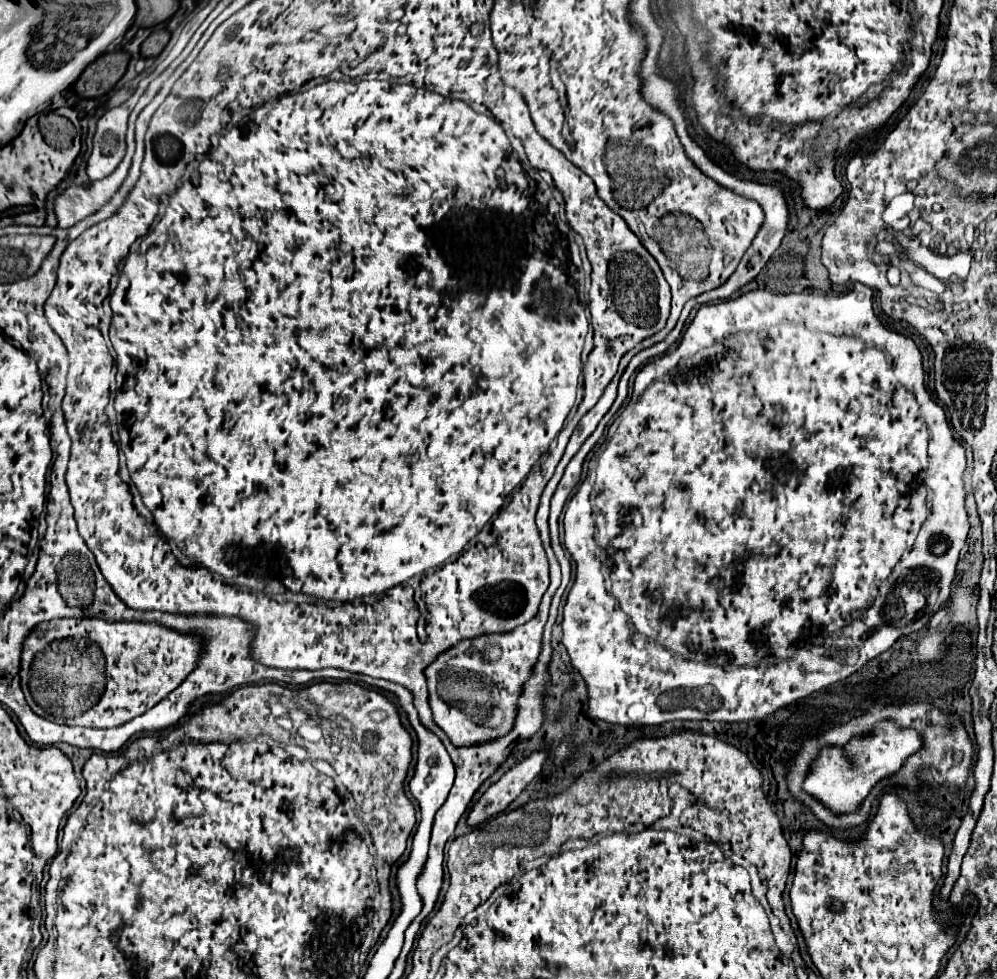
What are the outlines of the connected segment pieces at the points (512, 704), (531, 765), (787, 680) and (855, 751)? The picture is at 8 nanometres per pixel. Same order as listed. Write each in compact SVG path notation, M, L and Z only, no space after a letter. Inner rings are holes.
M594 406L576 426L566 452L552 476L552 480L546 486L546 492L542 494L540 500L540 508L536 514L536 524L542 536L542 544L546 550L546 556L550 560L550 586L546 590L546 594L542 596L538 614L528 620L522 626L516 626L510 632L494 632L494 636L488 636L488 640L494 640L502 646L502 658L496 664L484 666L484 662L480 660L480 656L476 656L480 652L480 648L488 642L488 640L480 640L480 636L476 636L474 640L460 640L458 644L454 644L454 648L448 648L446 652L442 652L424 672L426 672L426 682L428 682L428 692L430 692L430 708L434 714L434 722L446 732L446 736L450 738L450 742L454 746L468 746L468 744L480 744L484 740L490 738L498 738L506 732L510 732L514 716L516 716L516 698L522 690L522 684L526 682L532 666L538 660L540 654L540 638L542 638L542 628L546 624L548 618L548 608L550 608L550 600L556 592L556 588L560 586L560 564L552 552L550 546L550 534L548 534L548 510L550 510L550 498L556 492L556 486L568 466L568 462L572 460L572 456L578 452L578 448L584 444L584 440L594 432L594 428L598 426L598 422L604 418L604 414L610 410L610 406Z
M546 750L532 752L526 760L512 766L498 782L494 782L474 804L474 808L466 816L468 826L478 826L488 818L506 810L506 806L532 782L532 778L540 772L546 760Z
M856 284L856 286L854 286L854 290L852 290L852 292L848 292L848 294L844 294L844 295L841 295L841 296L817 296L817 295L813 295L813 294L809 294L809 293L805 293L805 292L803 292L803 293L788 293L788 294L775 294L775 293L773 293L773 292L766 292L766 290L754 290L754 292L746 292L746 294L740 294L740 296L738 296L738 298L734 298L734 300L724 300L724 302L718 302L718 304L706 304L706 305L702 305L702 308L700 308L700 310L698 310L698 314L696 314L696 318L694 318L694 320L692 320L692 324L690 324L690 326L688 326L688 328L686 328L686 332L684 332L684 336L682 336L682 340L680 340L680 344L678 344L678 348L676 348L676 350L672 350L672 352L668 352L668 354L664 354L664 356L662 356L662 357L660 357L660 358L655 358L655 359L653 359L653 360L651 360L651 361L649 361L649 362L648 362L648 364L646 364L646 366L644 366L644 368L642 368L642 370L640 370L640 372L638 372L638 374L636 374L636 376L635 376L635 380L634 380L634 384L633 384L633 397L632 397L632 402L633 402L633 401L635 401L635 402L634 402L634 404L632 404L632 406L628 406L628 408L626 408L626 410L624 410L624 412L622 412L622 414L620 414L620 416L618 416L618 418L616 418L616 422L614 422L614 424L612 424L612 428L610 428L610 432L608 432L608 442L606 442L606 446L604 446L604 444L605 444L605 442L604 442L604 443L603 443L603 444L602 444L602 446L601 446L601 449L600 449L600 451L599 451L599 452L598 452L598 453L596 453L596 454L595 454L595 455L594 455L594 459L595 459L595 460L594 460L594 464L593 464L593 468L594 468L594 469L591 469L591 470L594 470L594 471L595 471L595 472L594 472L594 478L593 478L593 475L592 475L592 473L591 473L591 472L590 472L590 471L591 471L591 470L589 470L589 472L588 472L588 474L587 474L587 477L586 477L586 478L585 478L585 479L584 479L584 482L582 482L582 486L580 486L580 488L578 488L578 490L576 490L576 494L574 494L574 496L572 496L572 500L570 500L570 502L568 502L568 508L566 508L566 514L564 514L564 546L566 546L566 550L568 550L568 552L570 552L570 556L572 556L572 558L574 558L574 562L576 562L576 578L574 578L574 584L572 584L572 588L570 588L570 592L568 592L568 598L566 598L566 604L564 604L564 620L562 620L562 630L564 630L564 634L562 634L562 644L564 644L564 646L566 646L566 650L568 650L568 654L570 654L570 660L572 660L572 666L574 666L574 668L576 668L576 670L578 670L578 672L580 672L580 674L582 674L582 678L584 678L584 680L586 680L586 684L588 684L588 696L590 696L590 712L592 712L592 718L598 718L598 720L604 720L604 722L612 722L612 724L626 724L626 726L628 726L628 724L636 724L636 726L638 726L638 724L662 724L662 722L668 722L668 720L718 720L718 722L750 722L750 720L760 720L760 718L764 718L764 716L768 716L768 714L772 714L772 712L776 712L776 710L778 710L778 708L782 708L782 706L788 706L788 704L792 704L792 702L796 702L796 700L800 700L800 698L806 698L806 696L810 696L810 694L812 694L812 692L816 692L816 690L822 690L822 688L826 688L826 686L830 686L830 684L834 684L834 682L838 682L838 680L844 680L844 678L848 678L848 676L850 676L850 674L854 674L854 672L856 672L856 670L860 670L860 668L862 668L862 666L864 666L864 664L866 664L866 662L868 662L868 660L872 660L872 658L876 658L876 656L878 656L878 654L882 654L882 652L884 652L884 650L888 650L888 648L890 648L890 646L892 646L892 644L894 644L894 642L896 642L896 640L898 640L898 638L900 638L900 636L904 636L904 634L910 634L910 632L914 632L914 630L918 630L918 628L924 628L924 626L926 626L926 622L928 622L928 620L930 620L930 616L932 616L932 614L934 614L934 610L936 610L936 608L940 608L940 606L942 606L942 602L946 602L946 600L948 600L948 596L950 596L950 588L952 588L952 578L954 578L954 572L956 572L956 562L958 562L958 554L960 554L960 550L962 550L962 546L964 546L964 542L966 542L966 534L968 534L968 530L970 530L970 524L968 524L968 516L966 516L966 508L964 508L964 486L962 486L962 472L964 472L964 466L966 466L966 454L964 454L964 446L962 446L962 444L960 444L960 442L956 442L956 440L954 440L954 436L952 436L952 432L950 432L950 426L948 426L948 420L946 420L946 414L944 414L944 408L942 408L942 406L940 406L940 404L936 404L936 401L935 401L935 400L934 400L934 399L933 399L933 397L932 397L932 395L931 395L931 394L930 394L930 393L929 393L929 391L928 391L928 390L927 390L927 388L926 388L926 386L925 386L925 374L924 374L924 370L923 370L923 364L922 364L922 356L920 356L920 350L918 350L918 346L916 346L916 344L914 344L914 340L910 340L910 338L908 338L908 336L904 336L904 334L898 334L898 332L892 332L892 330L886 330L886 328L884 328L884 326L882 326L882 324L880 324L880 322L878 322L878 318L876 318L876 316L874 316L874 314L872 314L872 304L870 304L870 296L872 296L872 290L870 290L870 288L868 288L868 286L862 286L862 284ZM752 324L754 324L754 326L756 326L756 324L758 324L758 326L760 326L760 324L768 324L768 330L760 330L760 328L758 328L758 330L756 330L756 328L754 328L754 330L752 330L752 328L744 328L744 326L752 326ZM872 332L880 332L880 334L878 334L878 336L876 336L876 338L878 338L878 344L876 344L876 346L878 346L878 348L874 348L874 346L868 346L868 344L872 344ZM920 412L922 412L922 418L924 418L924 422L926 422L926 426L928 426L928 430L930 430L930 444L928 444L928 430L926 430L926 426L924 426L924 422L922 422L922 418L920 418ZM924 470L926 470L926 486L928 486L928 492L930 492L930 502L932 502L932 506L930 506L930 516L928 516L928 506L926 506L926 488L924 488L924 480L922 480L922 476L924 476ZM592 488L594 488L594 498L600 498L600 524L598 524L598 514L596 514L596 520L594 520L594 512L592 512L592 500L590 500L590 494L592 494ZM914 586L918 586L918 588L920 588L920 592L922 592L922 596L924 596L924 598L922 598L922 602L916 602L916 600L912 600L912 596L910 596L910 594L914 594L914 592L916 592L916 590L914 590Z
M882 720L870 732L850 738L850 742L844 746L822 746L810 764L810 772L802 782L802 790L806 790L836 816L858 812L870 790L880 780L894 776L906 764L906 758L916 754L922 744L924 738L918 730L898 728L898 724L890 720Z

